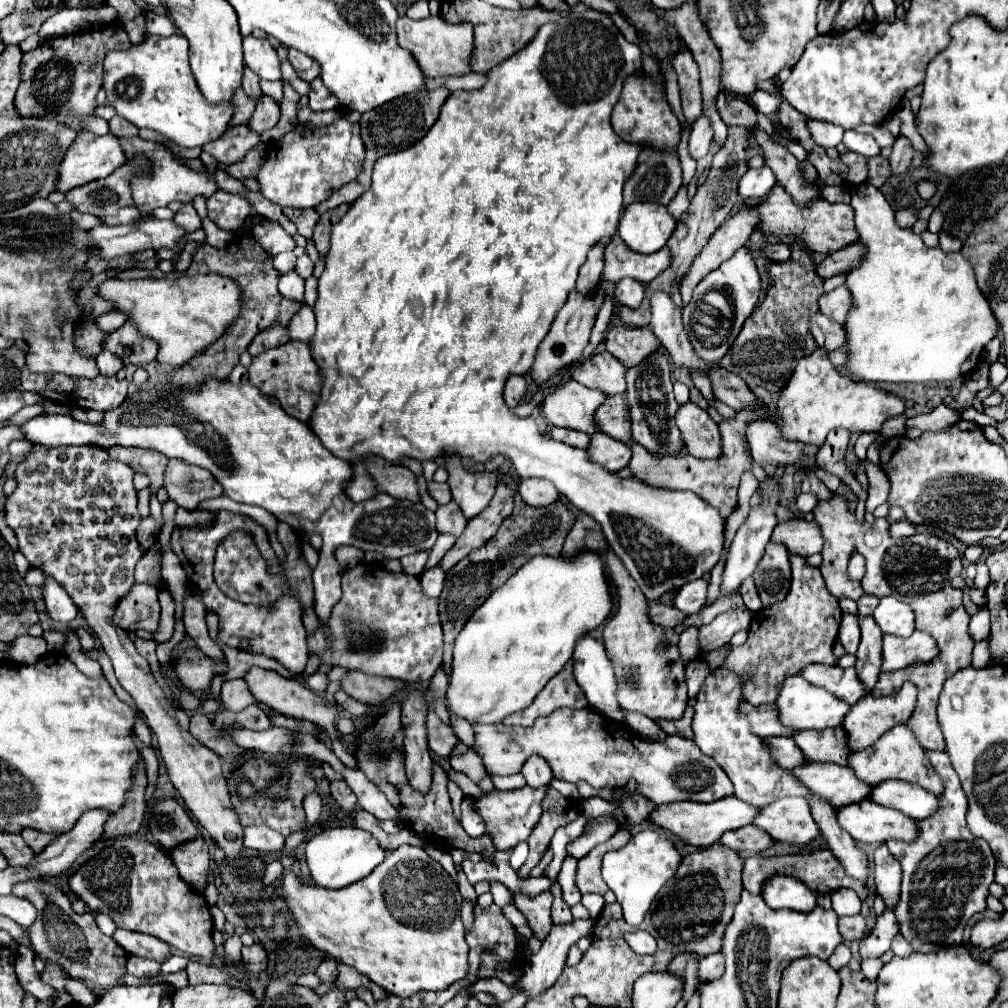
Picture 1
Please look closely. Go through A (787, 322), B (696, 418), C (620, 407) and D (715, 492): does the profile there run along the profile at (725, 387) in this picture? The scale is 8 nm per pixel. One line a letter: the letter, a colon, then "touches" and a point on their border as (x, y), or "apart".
A: touches (742, 379)
B: apart
C: apart
D: touches (746, 408)

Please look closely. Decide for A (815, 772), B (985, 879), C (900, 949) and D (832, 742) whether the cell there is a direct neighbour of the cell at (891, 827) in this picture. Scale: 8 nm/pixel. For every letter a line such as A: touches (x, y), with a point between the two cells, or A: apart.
A: touches (852, 803)
B: touches (908, 842)
C: apart
D: apart

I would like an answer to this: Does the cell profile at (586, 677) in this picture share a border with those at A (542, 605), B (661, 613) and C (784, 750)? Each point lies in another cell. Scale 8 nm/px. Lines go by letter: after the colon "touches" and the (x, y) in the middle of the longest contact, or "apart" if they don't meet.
A: touches (577, 643)
B: apart
C: apart

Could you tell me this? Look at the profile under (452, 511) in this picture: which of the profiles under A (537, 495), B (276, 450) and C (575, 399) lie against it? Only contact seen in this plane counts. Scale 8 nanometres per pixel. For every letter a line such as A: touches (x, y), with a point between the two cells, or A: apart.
A: apart
B: touches (435, 524)
C: apart

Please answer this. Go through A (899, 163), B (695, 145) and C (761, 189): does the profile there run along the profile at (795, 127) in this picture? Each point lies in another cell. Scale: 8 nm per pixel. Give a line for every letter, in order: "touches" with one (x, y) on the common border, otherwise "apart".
A: apart
B: apart
C: apart

